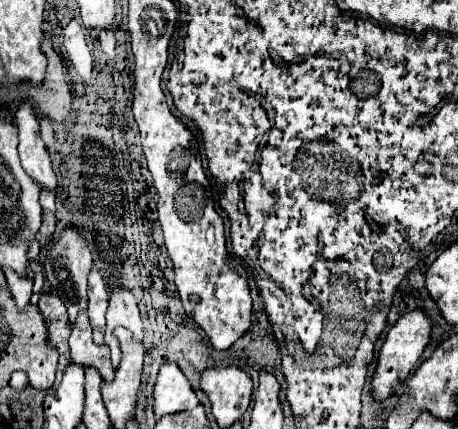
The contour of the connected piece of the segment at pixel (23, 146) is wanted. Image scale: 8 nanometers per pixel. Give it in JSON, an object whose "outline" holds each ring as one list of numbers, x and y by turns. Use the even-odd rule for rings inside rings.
{"outline":[[30,100,20,102,16,110,16,122,18,122,18,154,22,160,22,168,40,186,56,188,56,176,52,170,52,162,40,138,38,118,36,118,36,112]]}

